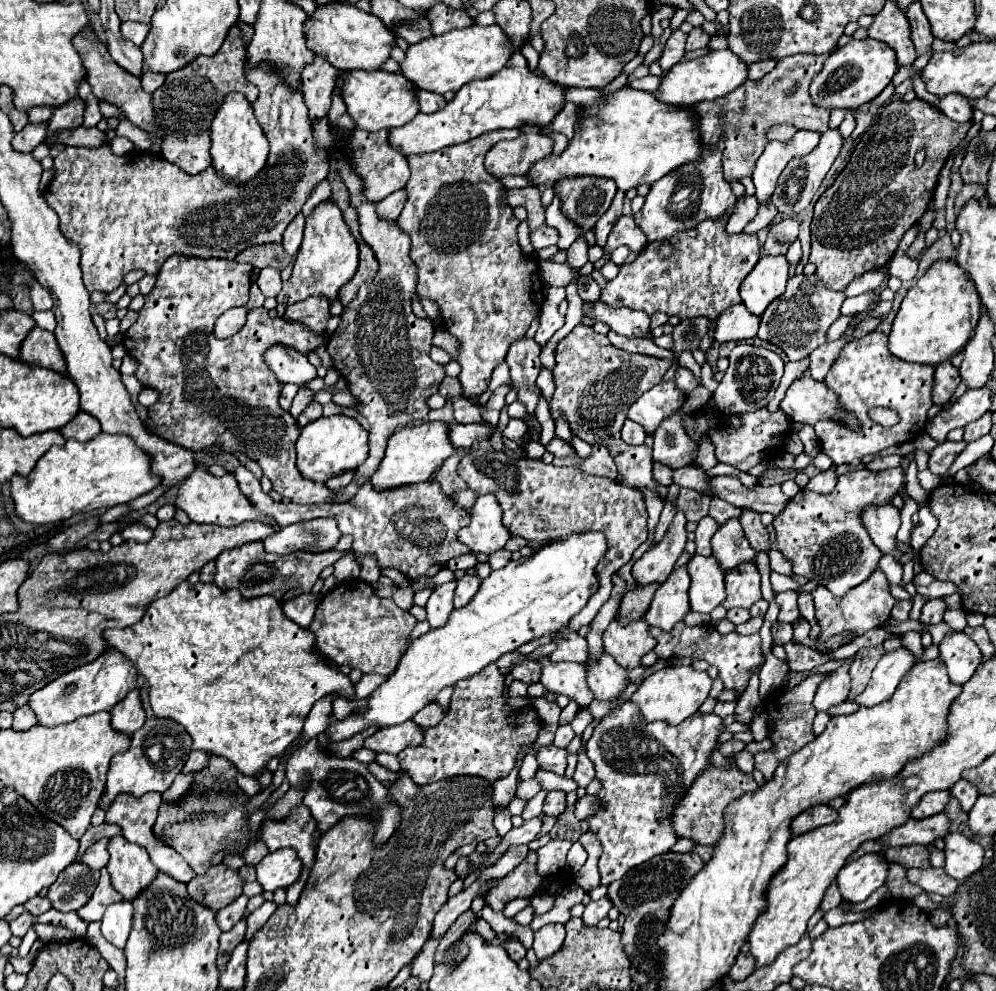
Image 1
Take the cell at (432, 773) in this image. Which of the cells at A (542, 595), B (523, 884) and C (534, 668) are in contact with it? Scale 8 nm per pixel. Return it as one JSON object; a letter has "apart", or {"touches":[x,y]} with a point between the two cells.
{"A":{"touches":[473,675]},"B":"apart","C":{"touches":[499,669]}}

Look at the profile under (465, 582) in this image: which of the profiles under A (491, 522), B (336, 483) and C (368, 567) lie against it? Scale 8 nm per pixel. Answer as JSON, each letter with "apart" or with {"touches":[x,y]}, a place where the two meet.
{"A":"apart","B":"apart","C":"apart"}

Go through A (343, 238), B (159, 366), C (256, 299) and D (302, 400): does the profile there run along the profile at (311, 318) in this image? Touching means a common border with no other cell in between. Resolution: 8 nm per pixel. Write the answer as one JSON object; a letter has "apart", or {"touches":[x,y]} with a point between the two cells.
{"A":{"touches":[311,295]},"B":{"touches":[304,324]},"C":"apart","D":"apart"}

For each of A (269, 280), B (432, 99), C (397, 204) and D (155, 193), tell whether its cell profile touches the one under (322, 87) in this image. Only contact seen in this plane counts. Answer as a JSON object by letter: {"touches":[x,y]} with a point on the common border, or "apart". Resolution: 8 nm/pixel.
{"A":"apart","B":"apart","C":"apart","D":{"touches":[305,107]}}

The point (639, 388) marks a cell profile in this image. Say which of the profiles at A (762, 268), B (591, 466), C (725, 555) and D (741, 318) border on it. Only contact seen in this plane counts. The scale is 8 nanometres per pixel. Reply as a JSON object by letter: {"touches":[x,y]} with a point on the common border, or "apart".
{"A":"apart","B":{"touches":[609,455]},"C":"apart","D":"apart"}

